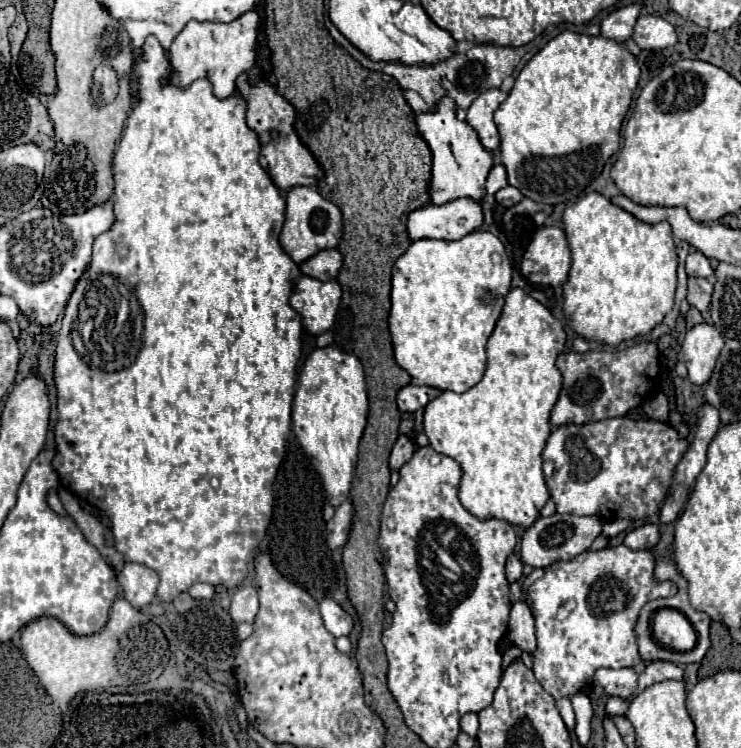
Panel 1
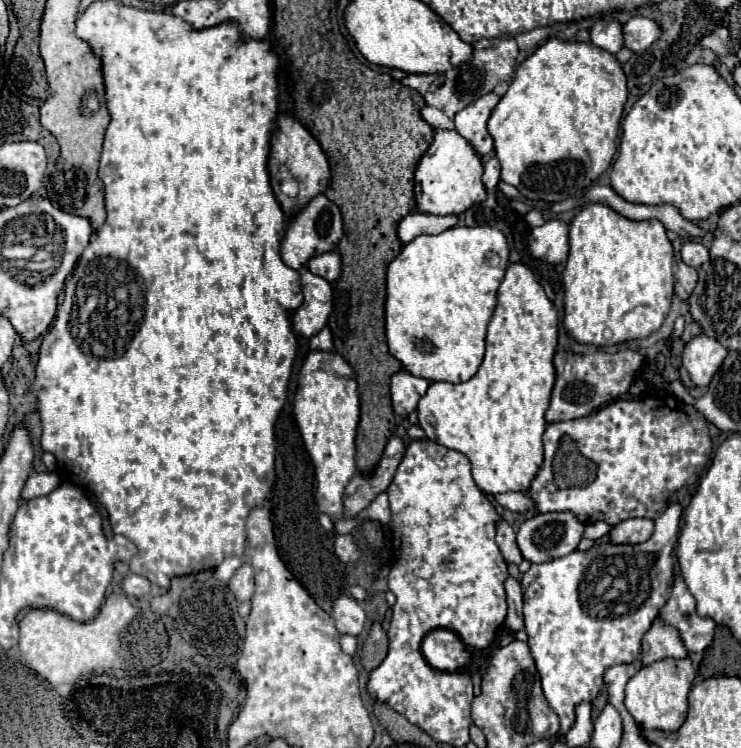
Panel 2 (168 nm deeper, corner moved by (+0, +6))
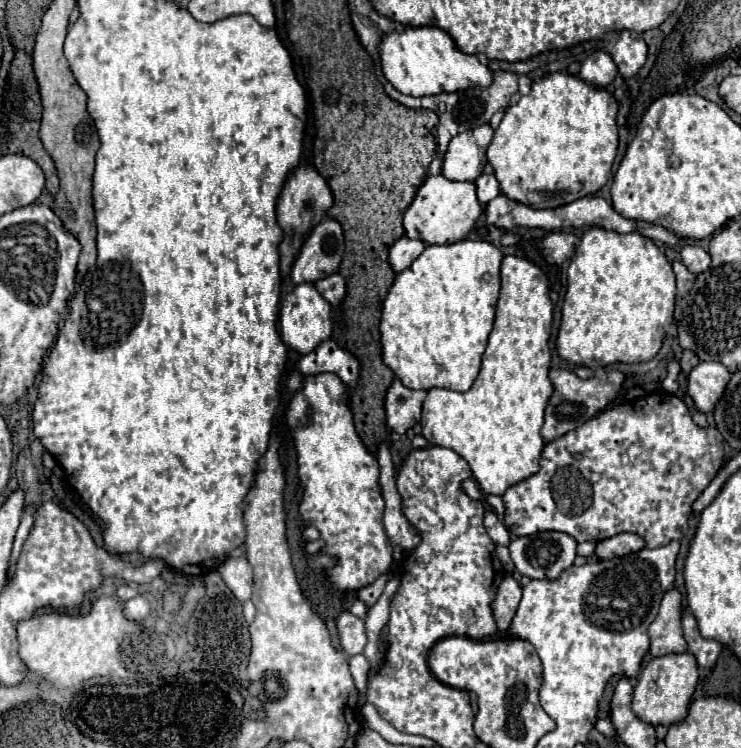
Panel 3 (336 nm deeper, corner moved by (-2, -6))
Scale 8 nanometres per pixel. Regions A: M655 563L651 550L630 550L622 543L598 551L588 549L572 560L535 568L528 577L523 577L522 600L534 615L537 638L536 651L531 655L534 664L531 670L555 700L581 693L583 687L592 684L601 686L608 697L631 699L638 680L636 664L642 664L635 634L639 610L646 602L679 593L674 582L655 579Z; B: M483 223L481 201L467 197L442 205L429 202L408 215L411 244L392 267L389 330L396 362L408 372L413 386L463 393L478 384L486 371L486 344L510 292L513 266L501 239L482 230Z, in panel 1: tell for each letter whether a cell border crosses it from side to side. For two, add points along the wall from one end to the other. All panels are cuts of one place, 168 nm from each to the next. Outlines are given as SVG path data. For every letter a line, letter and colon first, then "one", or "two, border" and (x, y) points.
A: two, border (635, 668), (600, 666), (594, 671), (593, 683)
B: two, border (480, 229), (474, 229), (455, 240), (422, 238), (411, 241)

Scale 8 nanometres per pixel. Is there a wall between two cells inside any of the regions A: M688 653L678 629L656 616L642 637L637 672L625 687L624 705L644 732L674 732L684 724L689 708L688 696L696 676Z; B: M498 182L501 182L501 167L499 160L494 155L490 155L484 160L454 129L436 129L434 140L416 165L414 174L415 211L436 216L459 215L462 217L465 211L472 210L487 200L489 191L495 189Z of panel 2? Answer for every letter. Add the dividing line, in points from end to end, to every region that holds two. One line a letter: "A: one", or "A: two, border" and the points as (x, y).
A: two, border (687, 657), (663, 657), (652, 663), (639, 666)
B: two, border (484, 160), (482, 163), (481, 182), (489, 190)

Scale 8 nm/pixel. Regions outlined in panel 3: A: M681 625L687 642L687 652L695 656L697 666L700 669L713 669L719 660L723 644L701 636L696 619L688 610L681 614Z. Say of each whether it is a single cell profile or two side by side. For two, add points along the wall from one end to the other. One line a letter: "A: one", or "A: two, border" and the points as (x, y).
A: one

